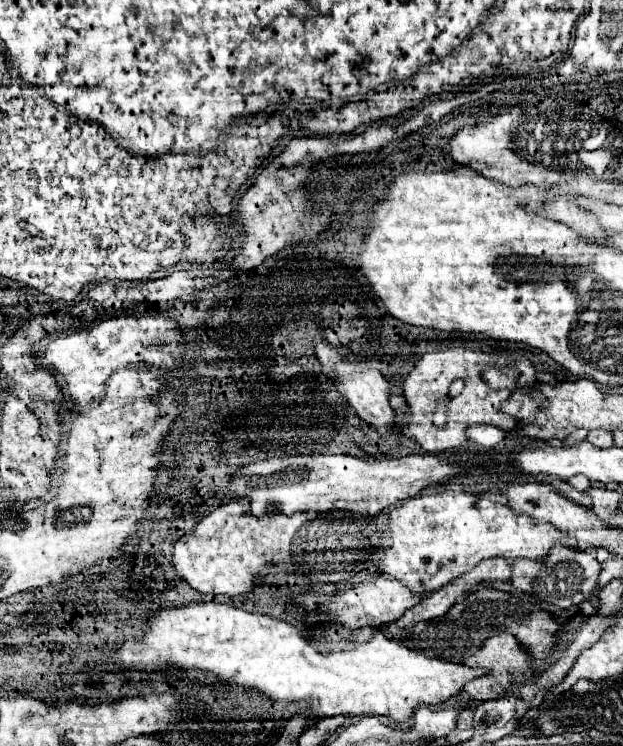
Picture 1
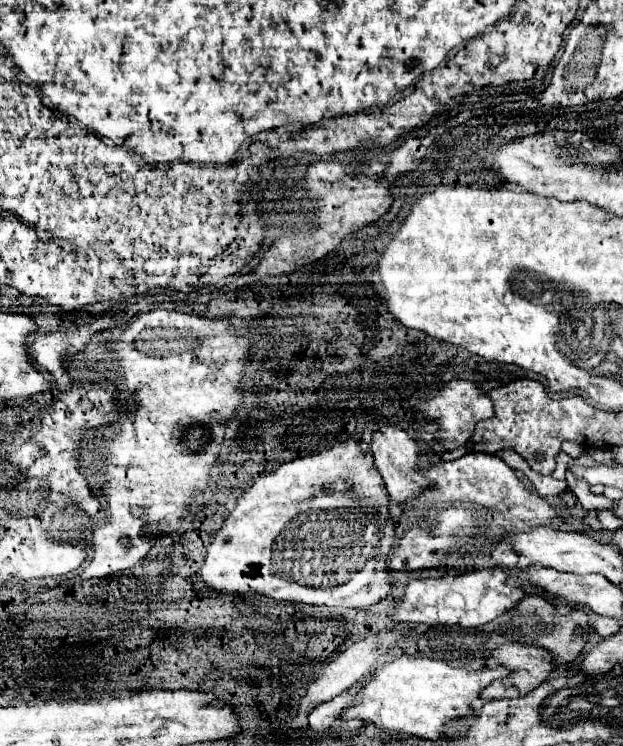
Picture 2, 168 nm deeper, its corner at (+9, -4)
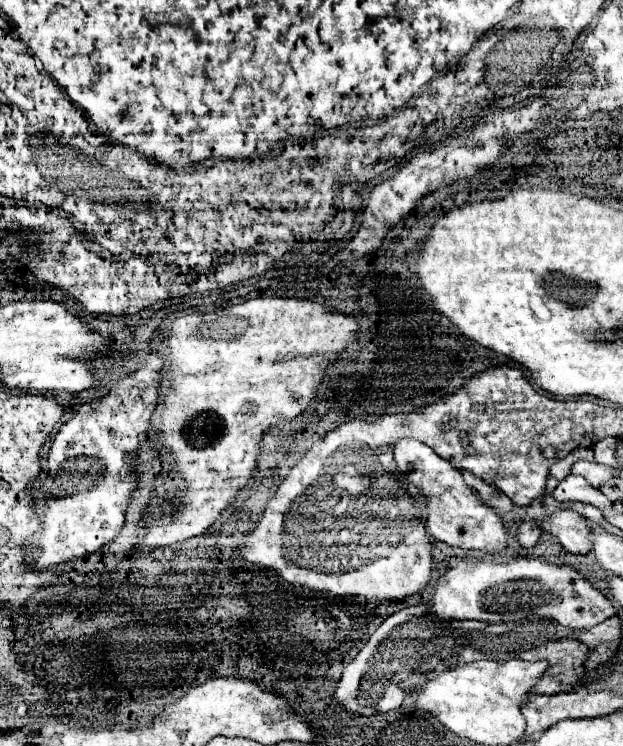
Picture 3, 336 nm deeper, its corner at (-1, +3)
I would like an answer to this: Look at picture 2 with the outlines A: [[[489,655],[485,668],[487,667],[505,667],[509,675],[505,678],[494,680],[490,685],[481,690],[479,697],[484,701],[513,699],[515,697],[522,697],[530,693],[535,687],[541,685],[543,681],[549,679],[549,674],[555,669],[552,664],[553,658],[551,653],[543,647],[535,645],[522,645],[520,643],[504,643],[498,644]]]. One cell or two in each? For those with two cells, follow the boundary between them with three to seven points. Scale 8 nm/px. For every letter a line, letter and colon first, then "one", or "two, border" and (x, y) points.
A: one

